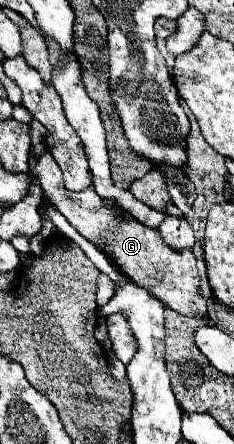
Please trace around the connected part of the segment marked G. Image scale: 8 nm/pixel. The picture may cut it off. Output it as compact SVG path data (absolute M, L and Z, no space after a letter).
M48 151L42 155L30 153L28 167L32 173L36 173L48 201L68 219L68 223L98 249L104 249L106 255L114 259L114 263L124 267L134 283L150 289L150 293L154 293L164 305L182 315L206 315L206 299L200 293L200 275L192 251L170 251L170 247L162 243L158 229L150 229L140 221L122 215L120 211L110 211L94 190L92 175L90 186L84 191L68 191L62 185L58 163Z

